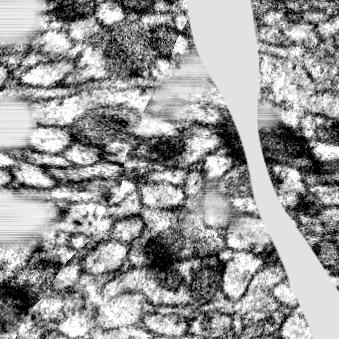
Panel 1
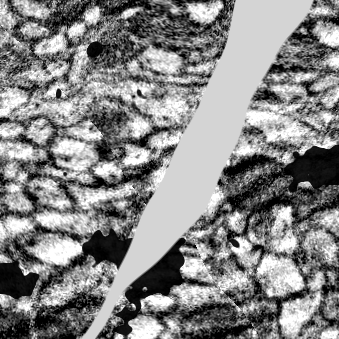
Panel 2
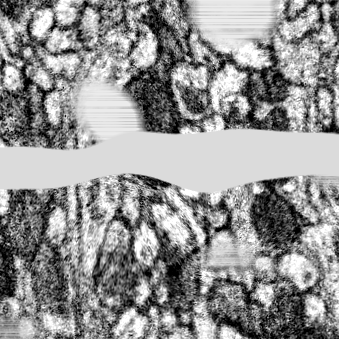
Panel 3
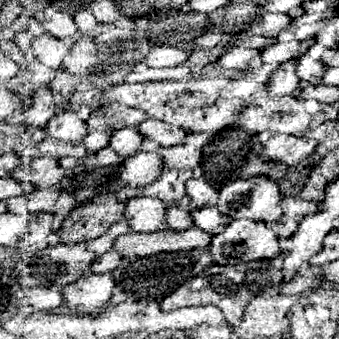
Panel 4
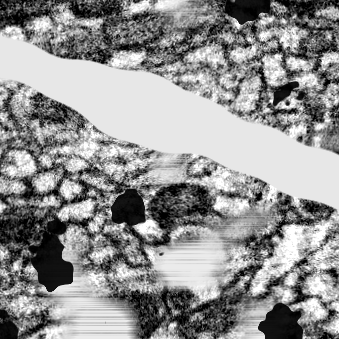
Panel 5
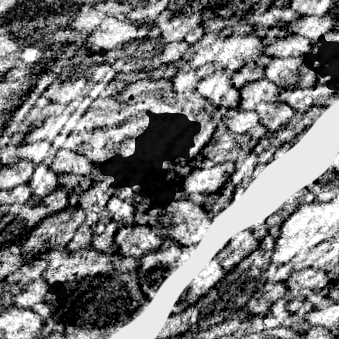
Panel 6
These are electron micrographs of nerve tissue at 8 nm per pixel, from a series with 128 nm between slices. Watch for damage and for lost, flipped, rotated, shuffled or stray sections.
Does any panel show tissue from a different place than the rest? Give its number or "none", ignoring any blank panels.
none

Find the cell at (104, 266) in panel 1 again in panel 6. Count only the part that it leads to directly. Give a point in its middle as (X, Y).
(19, 325)

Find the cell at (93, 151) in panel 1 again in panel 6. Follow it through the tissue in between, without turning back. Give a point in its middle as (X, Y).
(10, 177)

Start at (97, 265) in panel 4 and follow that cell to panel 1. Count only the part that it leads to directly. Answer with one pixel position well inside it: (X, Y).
(125, 231)

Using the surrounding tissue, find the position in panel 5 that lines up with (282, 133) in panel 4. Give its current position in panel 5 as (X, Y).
(237, 191)

